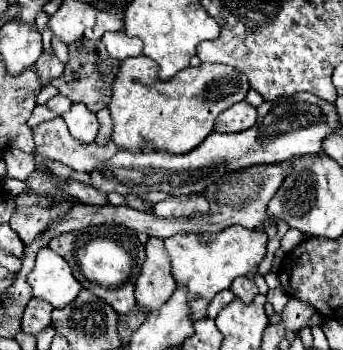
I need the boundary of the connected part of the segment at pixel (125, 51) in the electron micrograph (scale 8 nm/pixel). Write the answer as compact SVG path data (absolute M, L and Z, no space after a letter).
M106 32L102 36L102 42L106 44L110 56L116 60L124 60L124 58L142 54L140 38L130 38L124 32Z

